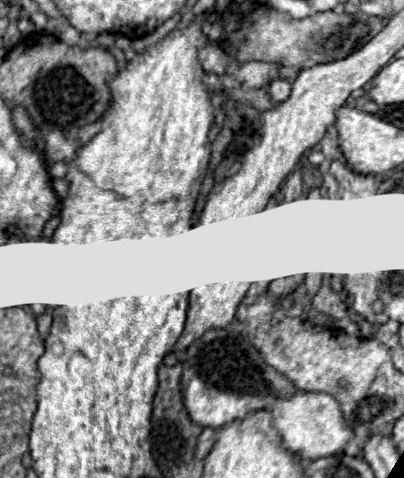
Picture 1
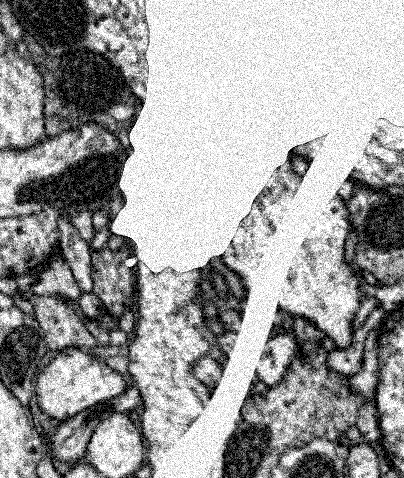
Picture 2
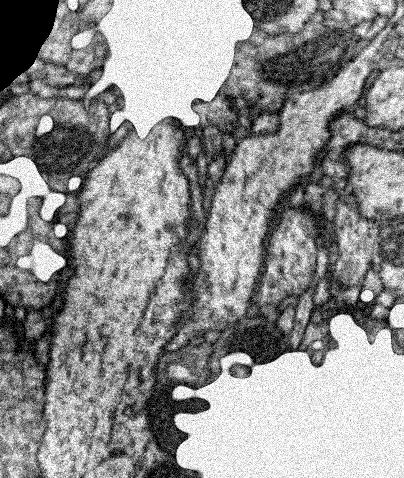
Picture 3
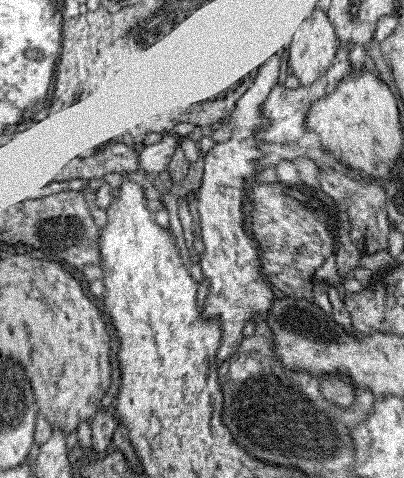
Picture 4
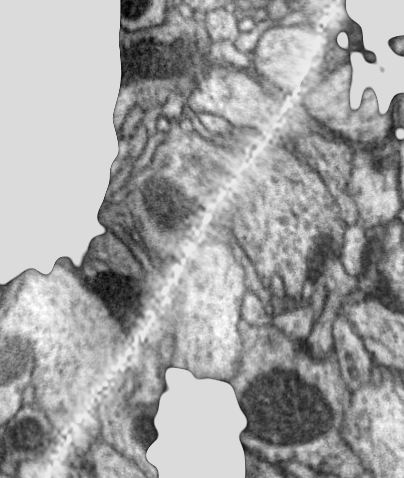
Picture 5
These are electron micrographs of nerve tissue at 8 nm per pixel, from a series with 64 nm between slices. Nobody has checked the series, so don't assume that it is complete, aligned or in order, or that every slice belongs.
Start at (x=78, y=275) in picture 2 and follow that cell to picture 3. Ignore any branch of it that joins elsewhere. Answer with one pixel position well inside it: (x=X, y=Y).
(x=305, y=305)

